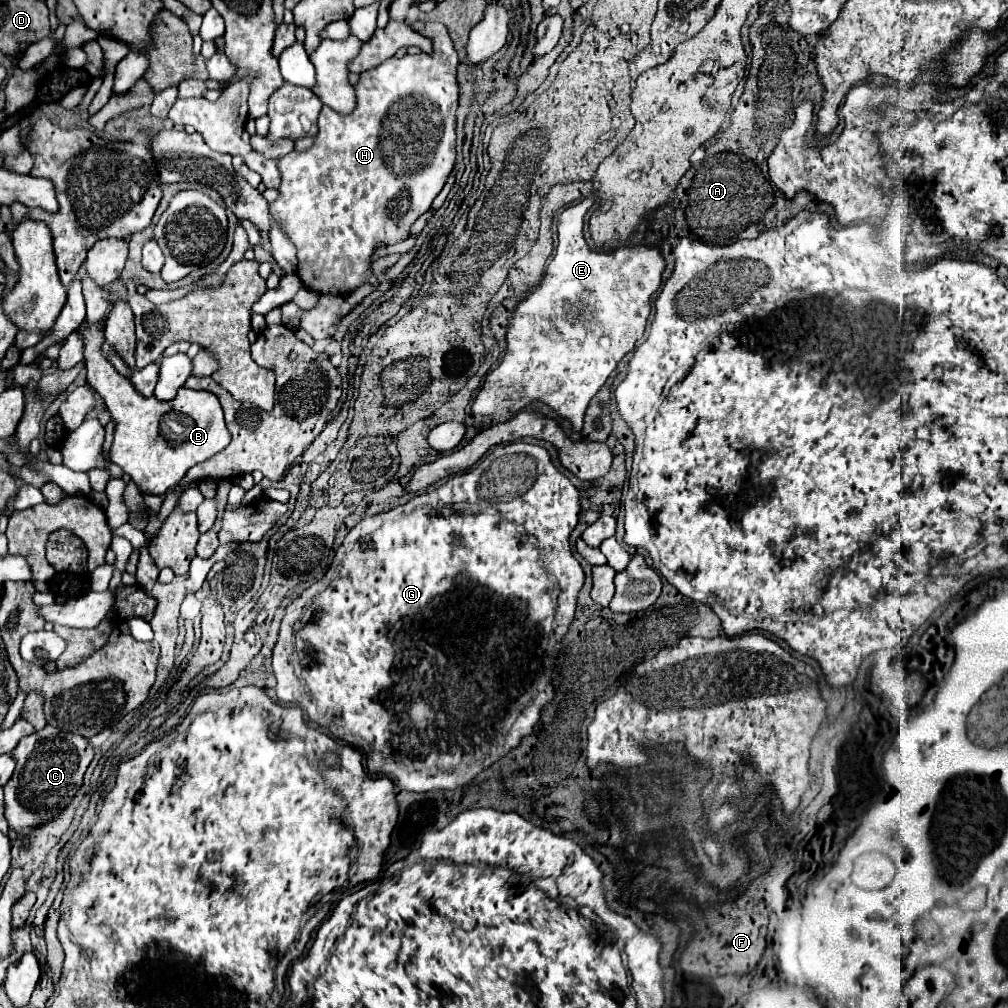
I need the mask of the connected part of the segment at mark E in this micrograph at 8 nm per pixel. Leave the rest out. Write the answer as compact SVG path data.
M595 196L581 200L575 206L569 206L559 216L559 246L545 270L541 286L531 292L525 300L517 304L513 316L507 324L507 346L503 358L479 390L473 400L473 416L493 416L497 420L507 420L517 412L525 410L531 402L547 404L557 416L569 420L573 432L581 434L585 410L591 398L605 384L609 374L615 370L619 360L635 348L635 342L645 332L645 322L651 312L651 296L659 290L665 260L657 246L639 242L637 246L623 246L615 252L597 252L593 250L585 236L585 214L595 204Z

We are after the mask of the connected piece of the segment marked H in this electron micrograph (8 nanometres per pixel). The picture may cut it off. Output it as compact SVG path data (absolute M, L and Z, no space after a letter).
M417 22L413 26L413 30L429 30L429 38L433 42L433 52L431 54L421 52L421 54L415 54L415 56L389 58L383 64L379 64L371 70L365 70L359 76L359 82L355 86L355 96L357 96L355 110L347 116L339 116L337 112L329 110L329 106L323 106L323 110L319 114L319 134L317 134L313 146L307 152L291 152L277 162L279 172L281 172L281 186L279 186L277 200L269 204L269 212L271 212L273 222L277 222L281 226L281 230L287 234L287 238L295 244L297 258L299 258L297 274L301 276L305 286L313 292L319 292L319 294L347 294L347 292L355 290L357 286L361 286L369 278L369 266L371 266L371 258L375 254L375 246L379 242L397 244L397 242L409 238L411 224L431 208L431 202L443 190L443 186L445 186L445 182L447 182L447 178L453 170L453 164L455 164L455 110L457 110L457 98L459 98L457 80L455 80L455 70L457 70L457 64L459 64L457 62L457 50L453 46L453 40L449 38L447 28L441 22Z

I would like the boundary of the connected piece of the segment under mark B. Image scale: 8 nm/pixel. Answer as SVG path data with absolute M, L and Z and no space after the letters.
M83 322L75 332L83 340L87 384L105 400L111 416L117 420L111 460L131 476L143 494L163 496L179 484L191 466L229 446L231 434L225 426L221 404L215 394L195 392L189 388L181 388L169 402L157 402L153 396L141 398L141 394L133 390L133 384L109 362L107 352L103 350L103 326L105 322Z

